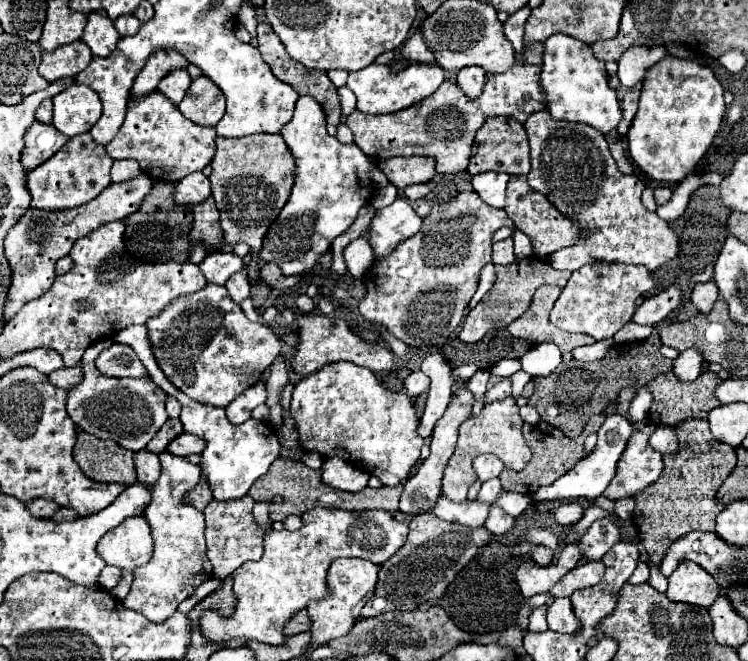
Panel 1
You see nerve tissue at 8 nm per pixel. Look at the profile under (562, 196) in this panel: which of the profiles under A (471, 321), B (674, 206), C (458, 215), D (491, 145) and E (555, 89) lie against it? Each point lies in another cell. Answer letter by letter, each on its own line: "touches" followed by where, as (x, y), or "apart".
A: touches (558, 269)
B: touches (660, 217)
C: apart
D: touches (529, 148)
E: touches (573, 122)

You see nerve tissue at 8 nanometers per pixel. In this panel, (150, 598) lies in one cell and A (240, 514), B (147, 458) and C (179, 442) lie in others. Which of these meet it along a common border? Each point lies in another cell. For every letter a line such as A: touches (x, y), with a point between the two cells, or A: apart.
A: touches (206, 544)
B: touches (160, 469)
C: touches (173, 454)

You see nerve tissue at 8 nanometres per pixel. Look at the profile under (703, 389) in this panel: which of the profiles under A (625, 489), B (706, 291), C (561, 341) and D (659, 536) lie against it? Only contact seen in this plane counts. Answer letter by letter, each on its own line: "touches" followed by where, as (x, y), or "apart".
A: touches (651, 421)
B: apart
C: apart
D: touches (690, 418)

